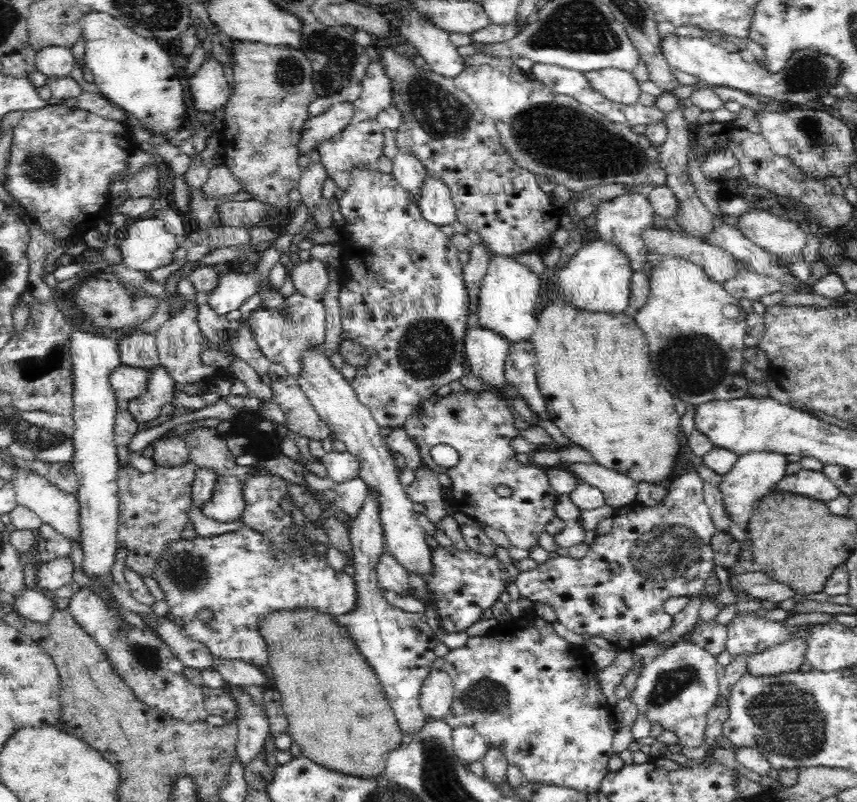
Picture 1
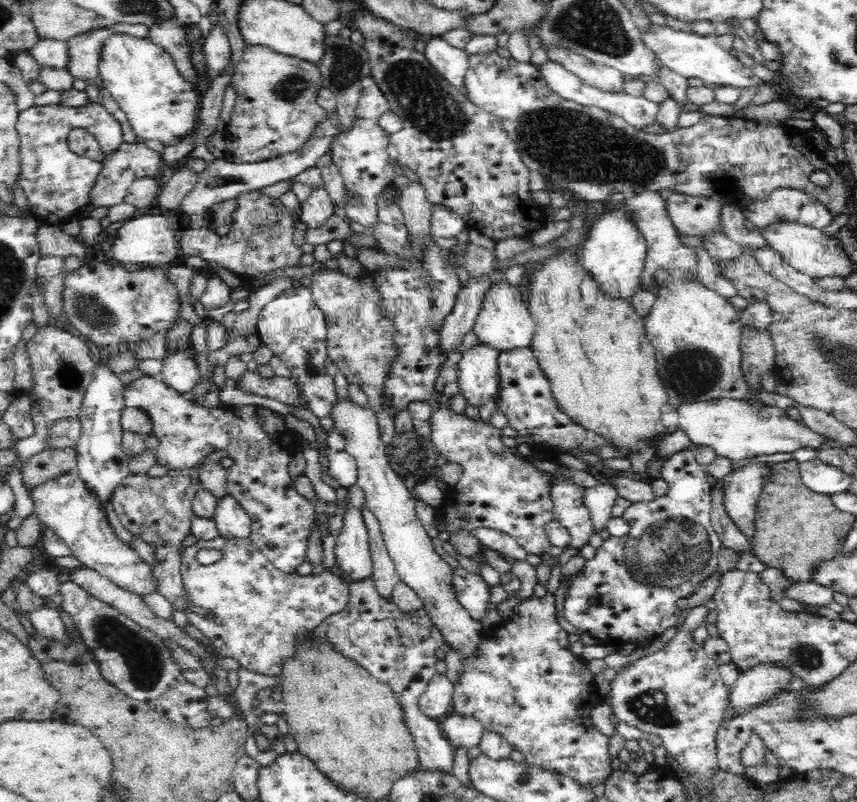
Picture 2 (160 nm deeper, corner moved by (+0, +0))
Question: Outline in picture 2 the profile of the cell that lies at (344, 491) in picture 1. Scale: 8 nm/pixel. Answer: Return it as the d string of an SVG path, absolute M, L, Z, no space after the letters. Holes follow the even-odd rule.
M353 485L348 490L348 508L344 526L336 537L334 553L343 572L352 580L362 580L373 573L369 533L361 511L362 505L366 504L366 496L360 486Z

